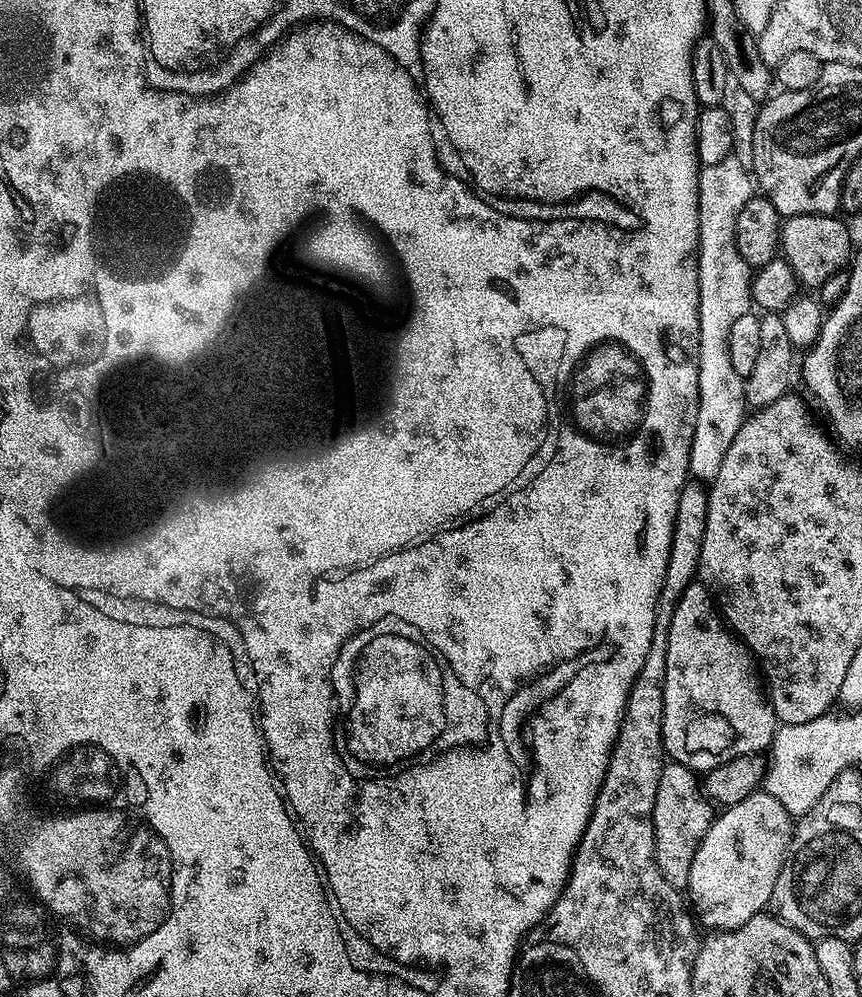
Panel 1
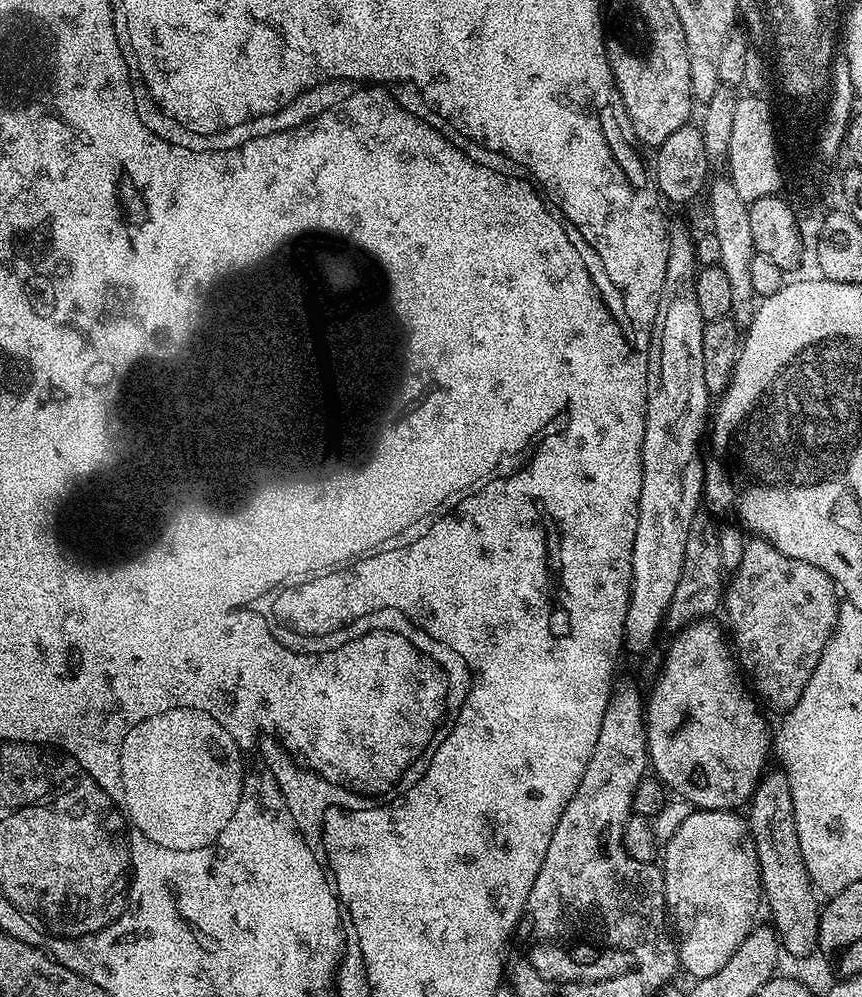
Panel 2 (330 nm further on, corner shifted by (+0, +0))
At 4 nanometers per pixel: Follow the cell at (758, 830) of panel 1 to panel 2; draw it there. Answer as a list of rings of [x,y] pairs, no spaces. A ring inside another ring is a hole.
[[[697,810],[663,845],[662,860],[663,856],[664,903],[671,923],[676,923],[681,969],[688,971],[693,981],[710,978],[710,974],[718,974],[730,962],[730,954],[742,946],[757,923],[756,907],[762,904],[762,885],[756,841],[747,819],[739,811]]]

